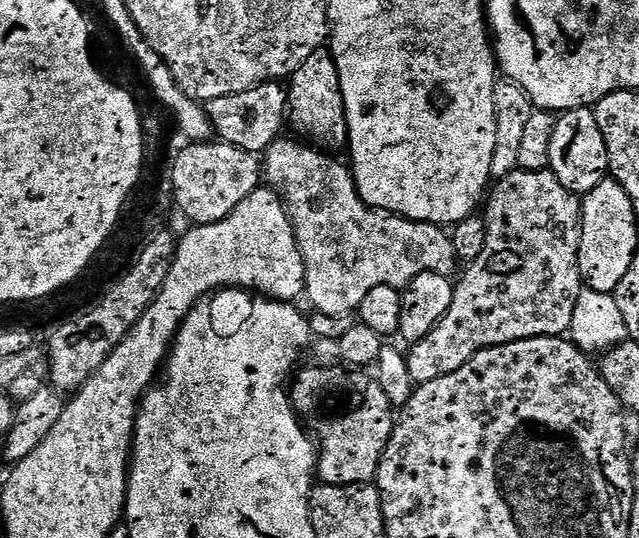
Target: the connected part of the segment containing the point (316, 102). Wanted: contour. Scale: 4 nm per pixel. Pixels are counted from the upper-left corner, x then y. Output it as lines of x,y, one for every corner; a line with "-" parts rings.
322,49
311,53
311,57
307,57
307,61
303,61
303,65
299,65
299,69
292,72
287,90
289,92
288,126
290,128
293,126
298,131
296,134
306,144
326,153
344,152
349,142
347,113
339,85
339,69
335,69
335,61
330,51

